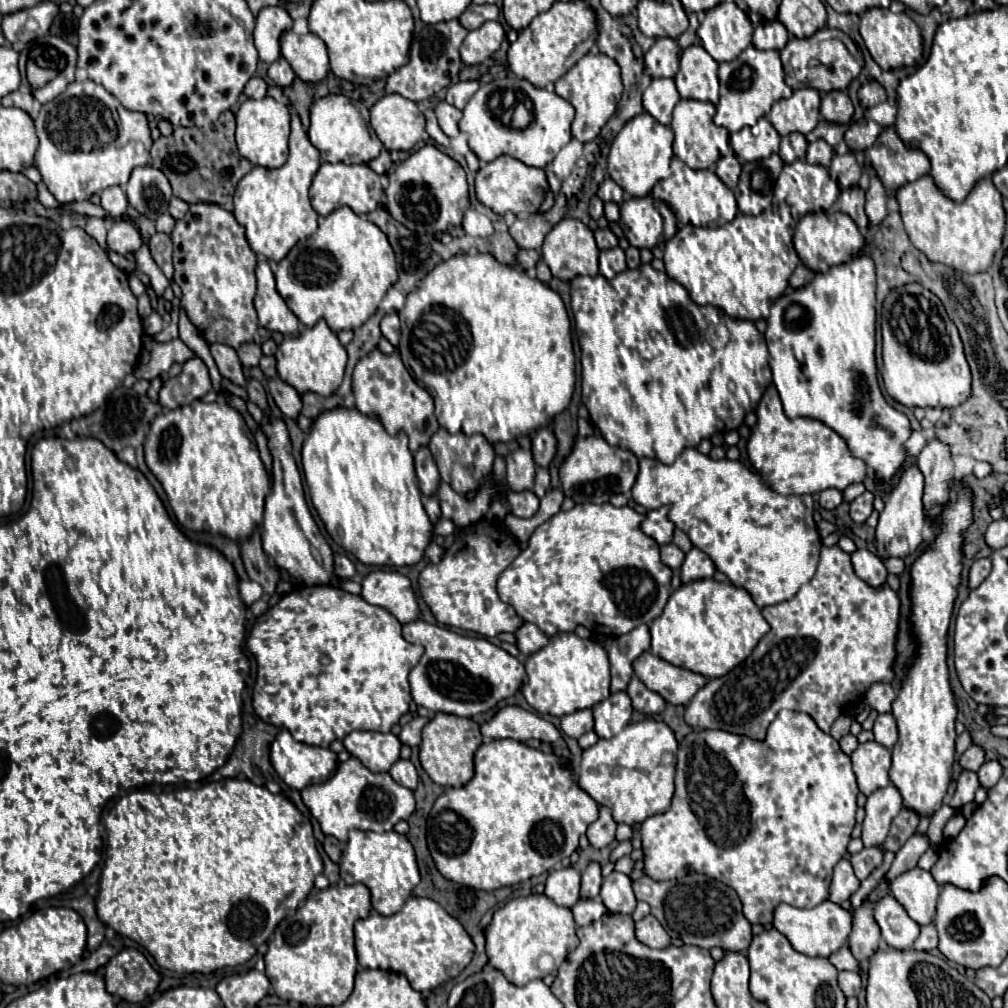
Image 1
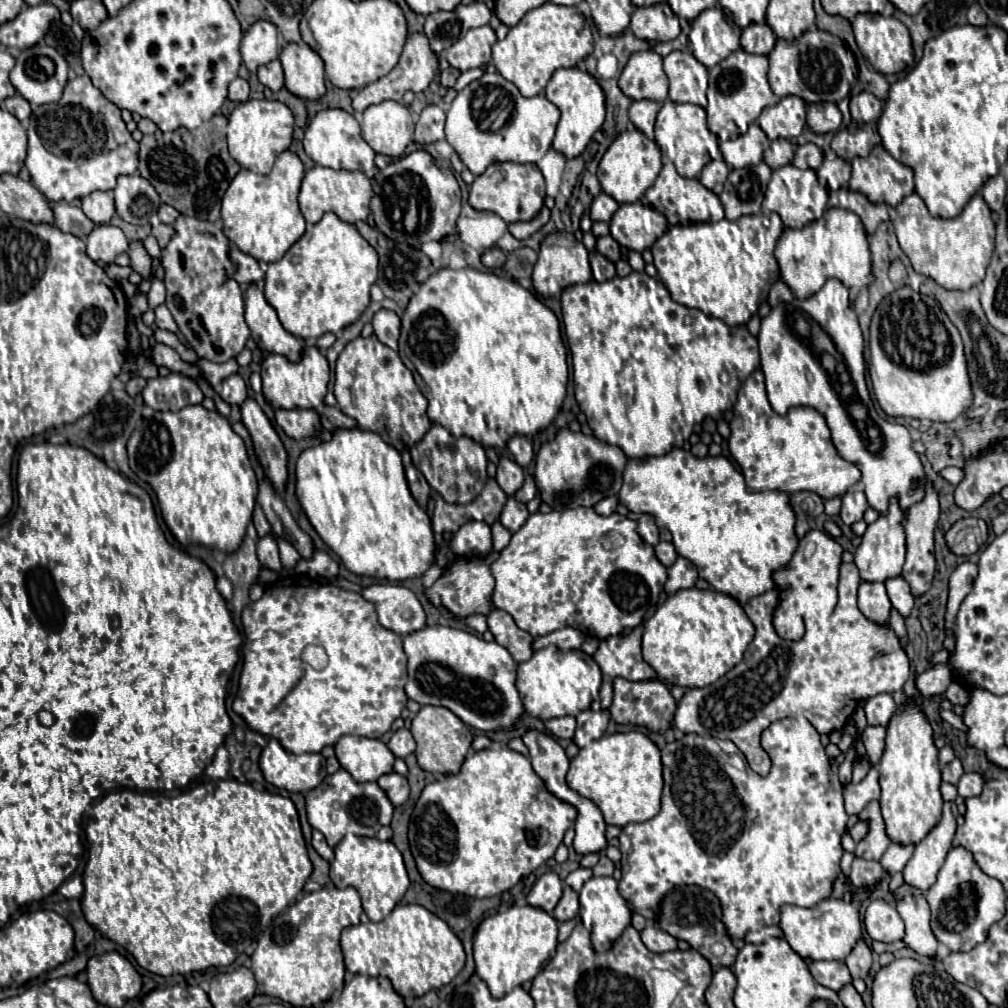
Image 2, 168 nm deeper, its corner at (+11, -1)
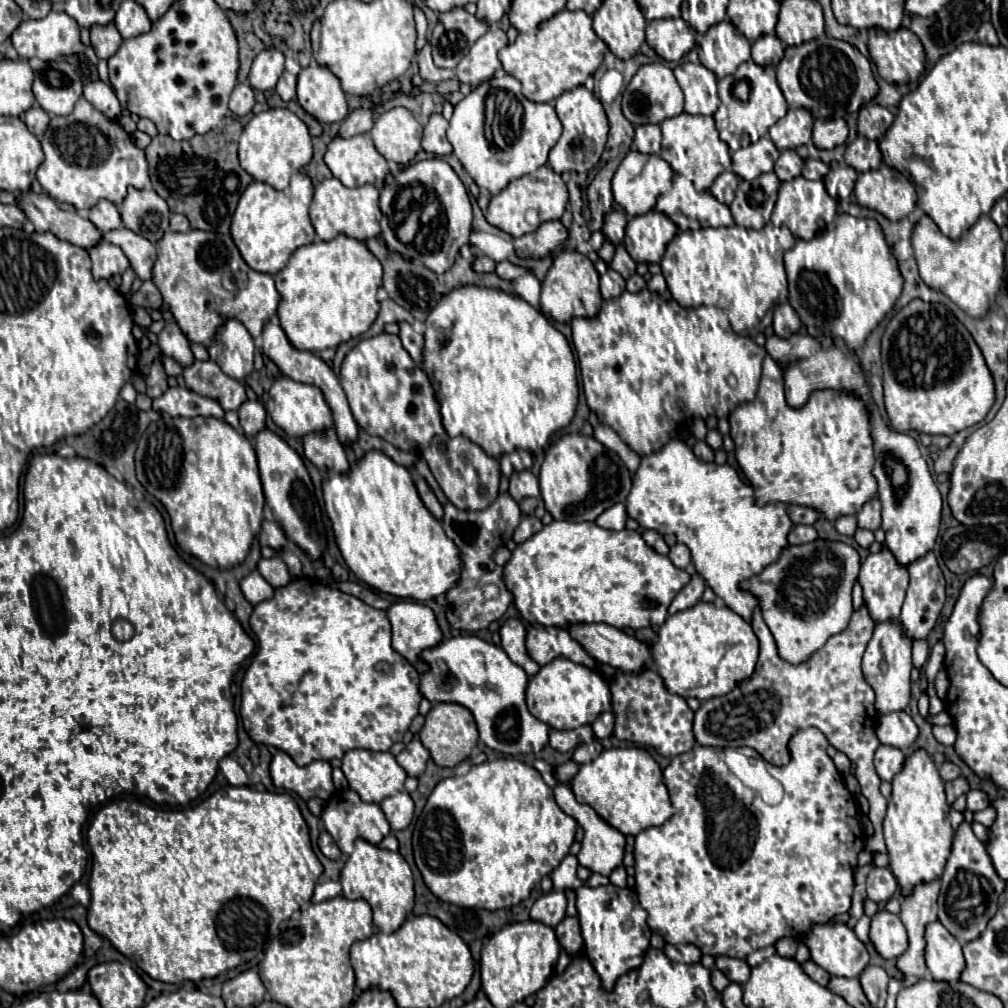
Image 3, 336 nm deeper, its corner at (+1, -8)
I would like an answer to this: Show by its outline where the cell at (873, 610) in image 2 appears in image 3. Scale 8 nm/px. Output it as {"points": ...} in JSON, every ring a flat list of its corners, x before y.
{"points":[[898,621,896,623,878,623,874,627,874,635,866,647,862,657,862,673,866,683,876,693,876,709,878,713,904,711,910,703,910,671,912,671,912,641,904,639]]}

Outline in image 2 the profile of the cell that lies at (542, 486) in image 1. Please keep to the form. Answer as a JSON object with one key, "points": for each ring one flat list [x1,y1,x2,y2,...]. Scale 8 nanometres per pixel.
{"points":[[526,474,526,480,524,480,524,486,514,494,514,496,518,496,518,500,522,500,524,504,526,502,530,502,534,496,538,494,538,488,536,488,536,482,534,482,534,478,530,476,530,474]]}

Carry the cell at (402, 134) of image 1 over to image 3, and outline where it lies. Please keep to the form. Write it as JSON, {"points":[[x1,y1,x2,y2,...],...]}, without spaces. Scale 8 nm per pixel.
{"points":[[394,107,376,119,370,135,376,149,388,161,406,165,416,157,420,149,422,125,408,109]]}

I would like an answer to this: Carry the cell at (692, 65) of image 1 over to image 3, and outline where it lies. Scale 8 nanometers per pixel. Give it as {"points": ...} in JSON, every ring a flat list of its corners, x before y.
{"points":[[682,63,674,69,674,77,684,93,684,113,714,115,718,109,716,75,704,65]]}

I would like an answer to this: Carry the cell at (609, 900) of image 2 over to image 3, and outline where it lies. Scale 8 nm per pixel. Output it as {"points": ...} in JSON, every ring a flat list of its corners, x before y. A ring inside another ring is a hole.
{"points":[[616,885,606,887,578,887,576,889,576,911,580,921,580,933,584,939,584,951,592,967,600,975,602,989,612,991,620,975,638,969,644,961,644,953,650,947,650,927,646,923,646,911,642,909,636,893,632,889,620,889],[632,919,634,927,624,929,622,921]]}

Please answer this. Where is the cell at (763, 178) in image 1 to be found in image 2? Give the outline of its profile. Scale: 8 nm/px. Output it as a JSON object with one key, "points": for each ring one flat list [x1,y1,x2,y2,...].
{"points":[[766,162,732,170,728,182,724,184,724,192,720,194,728,220,738,220,738,216,746,214,760,214,770,174,772,170]]}

